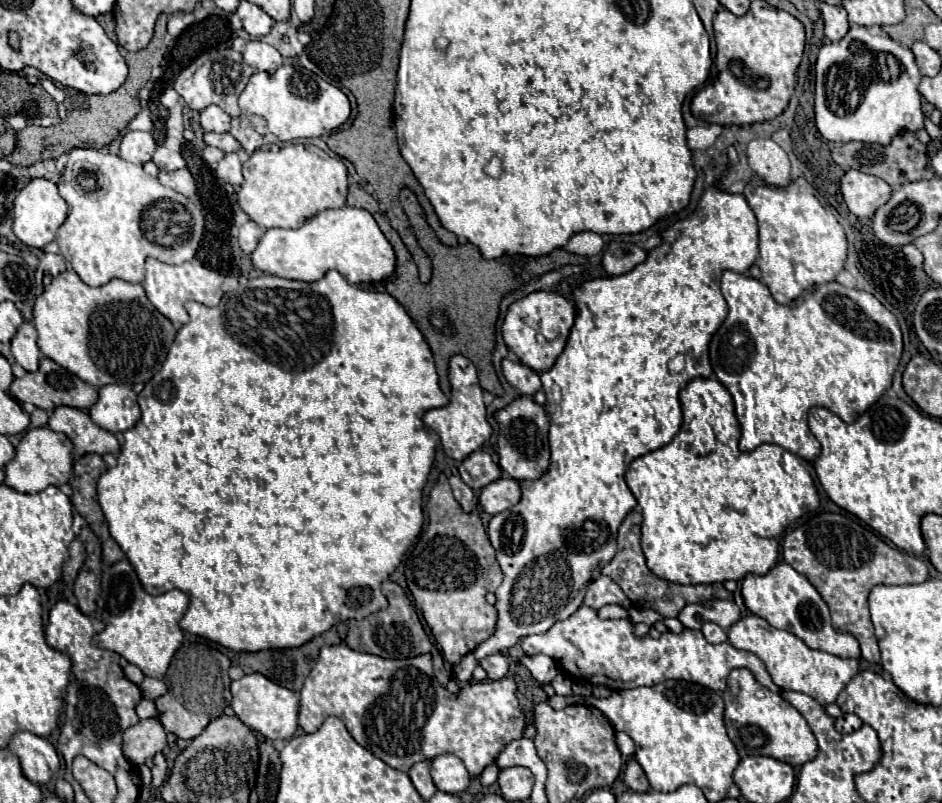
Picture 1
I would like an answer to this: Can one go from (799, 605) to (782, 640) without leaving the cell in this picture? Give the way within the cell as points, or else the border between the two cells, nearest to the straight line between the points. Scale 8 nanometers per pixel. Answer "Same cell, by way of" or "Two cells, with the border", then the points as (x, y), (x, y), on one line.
Two cells, with the border (751, 614), (762, 617), (762, 619), (765, 619), (776, 629), (785, 629), (790, 631), (790, 633), (794, 633), (810, 649), (821, 651)

